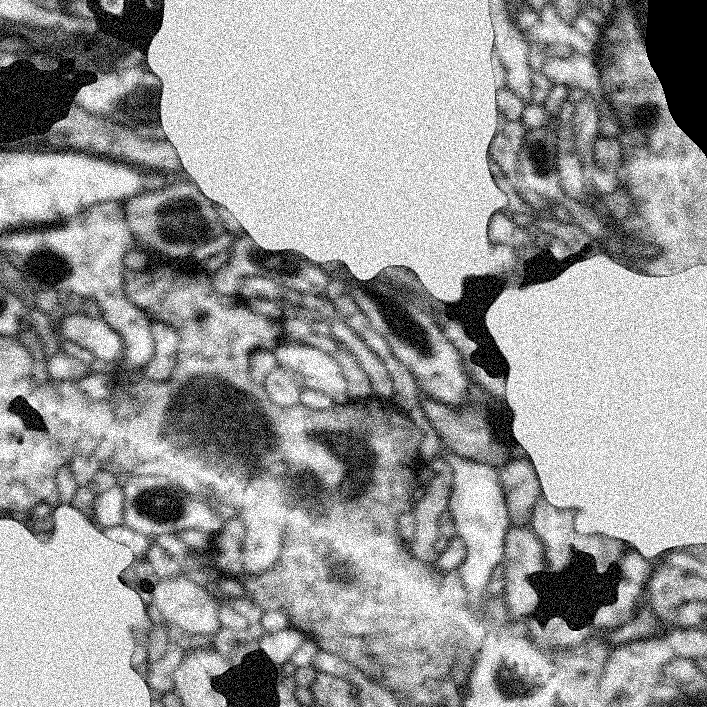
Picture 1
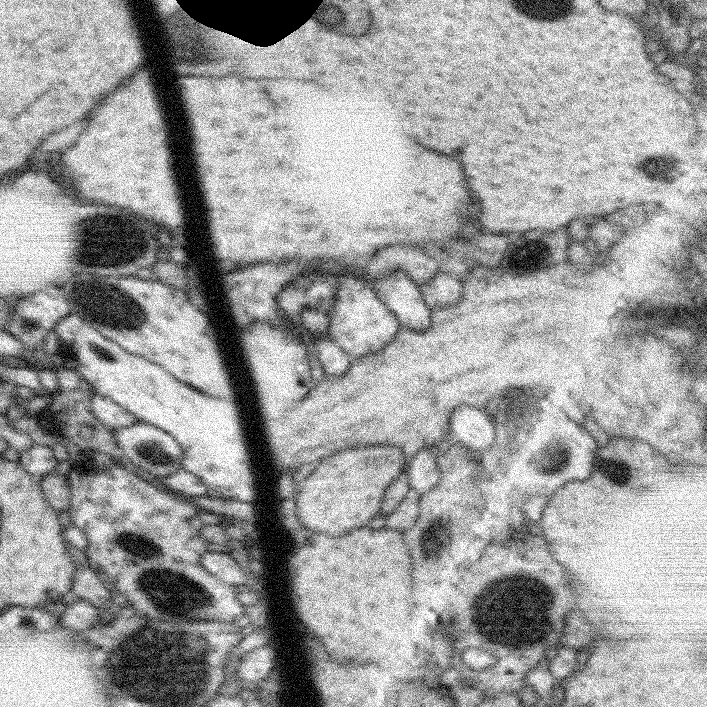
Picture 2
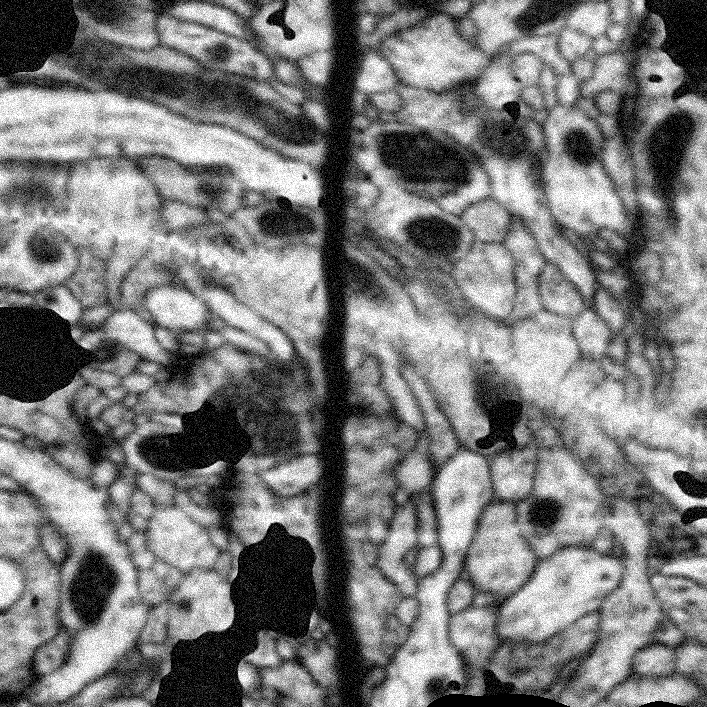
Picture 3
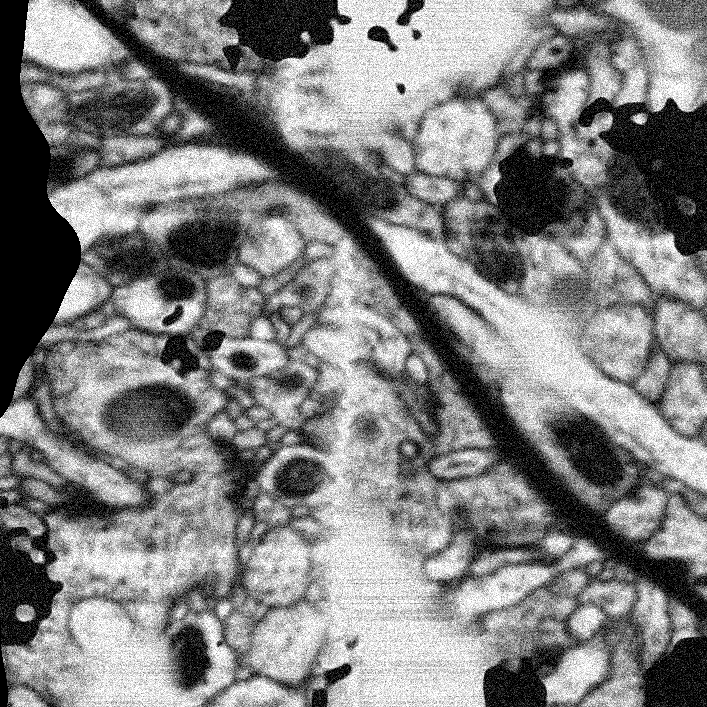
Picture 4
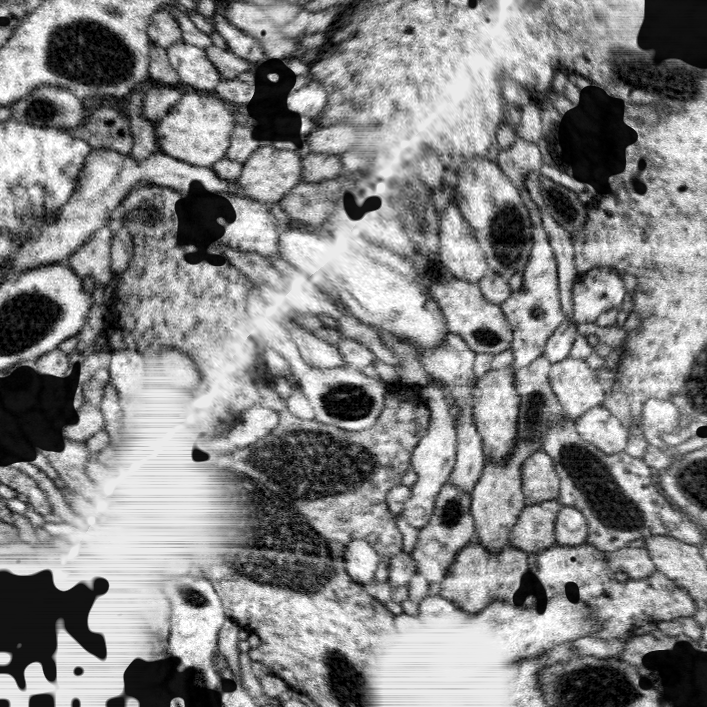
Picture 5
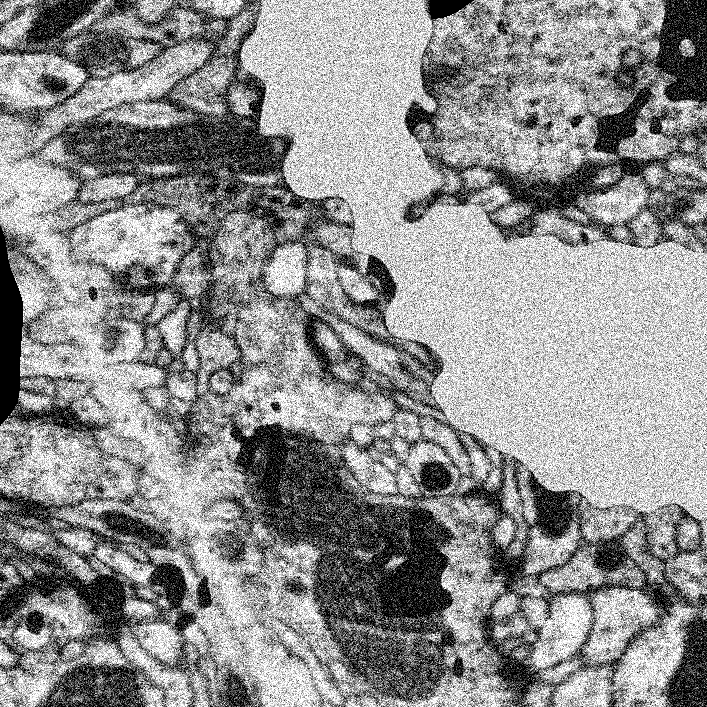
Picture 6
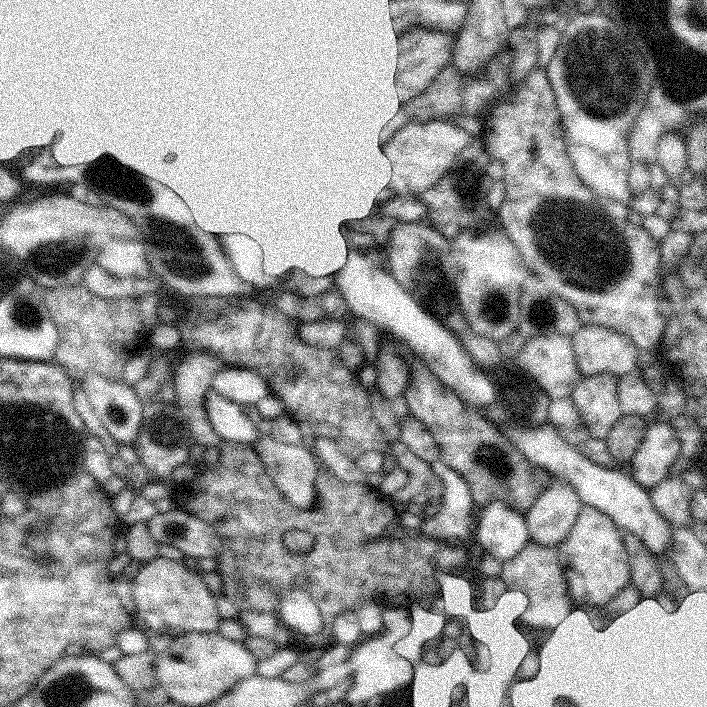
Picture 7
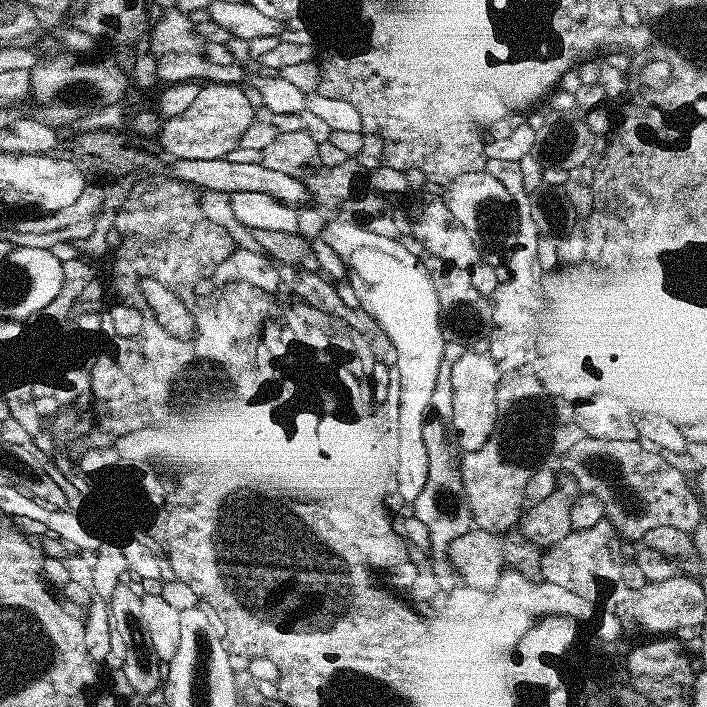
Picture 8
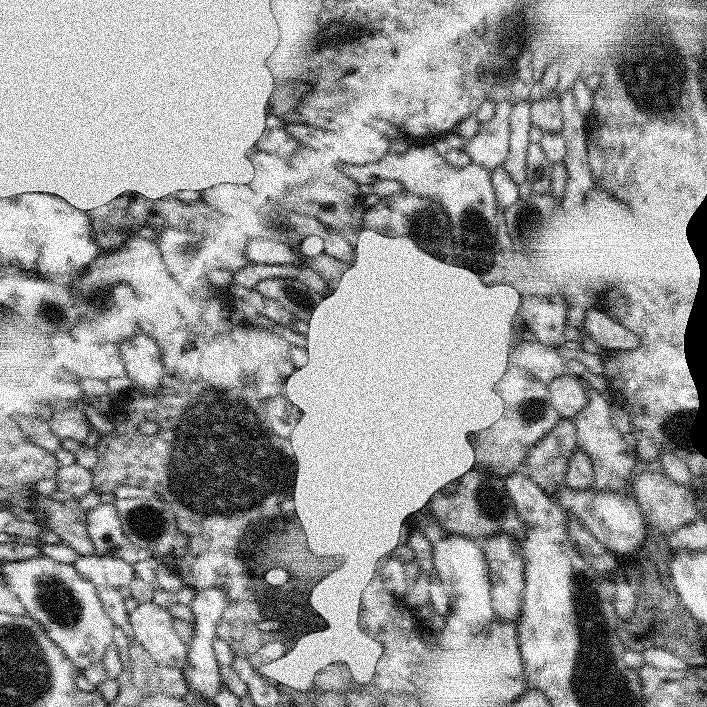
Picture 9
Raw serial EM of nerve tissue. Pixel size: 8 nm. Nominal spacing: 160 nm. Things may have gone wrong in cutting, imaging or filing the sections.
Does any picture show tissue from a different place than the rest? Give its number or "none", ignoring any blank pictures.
2

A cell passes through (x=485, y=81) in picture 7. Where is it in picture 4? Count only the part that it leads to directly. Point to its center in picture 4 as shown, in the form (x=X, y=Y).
(x=407, y=117)

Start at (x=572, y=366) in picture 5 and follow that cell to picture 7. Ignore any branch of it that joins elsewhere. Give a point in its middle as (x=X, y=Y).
(x=599, y=350)

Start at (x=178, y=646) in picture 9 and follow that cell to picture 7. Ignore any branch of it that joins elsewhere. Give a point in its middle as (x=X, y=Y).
(x=175, y=600)

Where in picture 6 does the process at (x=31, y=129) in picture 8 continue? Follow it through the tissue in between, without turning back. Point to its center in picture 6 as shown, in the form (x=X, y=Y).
(x=107, y=188)

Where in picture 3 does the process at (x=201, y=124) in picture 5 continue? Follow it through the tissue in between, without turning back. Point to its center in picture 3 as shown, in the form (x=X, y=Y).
(x=310, y=22)

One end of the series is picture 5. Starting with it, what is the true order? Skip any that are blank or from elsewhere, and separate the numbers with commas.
5, 8, 6, 9, 1, 3, 4, 7

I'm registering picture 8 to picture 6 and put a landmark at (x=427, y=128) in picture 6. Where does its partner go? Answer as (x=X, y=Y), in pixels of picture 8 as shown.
(x=330, y=74)

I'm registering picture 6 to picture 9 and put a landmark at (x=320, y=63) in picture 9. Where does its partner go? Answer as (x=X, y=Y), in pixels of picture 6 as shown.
(x=475, y=88)

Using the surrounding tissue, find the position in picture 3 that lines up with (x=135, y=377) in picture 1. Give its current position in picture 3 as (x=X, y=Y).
(x=181, y=337)

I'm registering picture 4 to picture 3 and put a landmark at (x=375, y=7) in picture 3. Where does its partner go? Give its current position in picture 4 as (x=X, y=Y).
(x=538, y=38)

